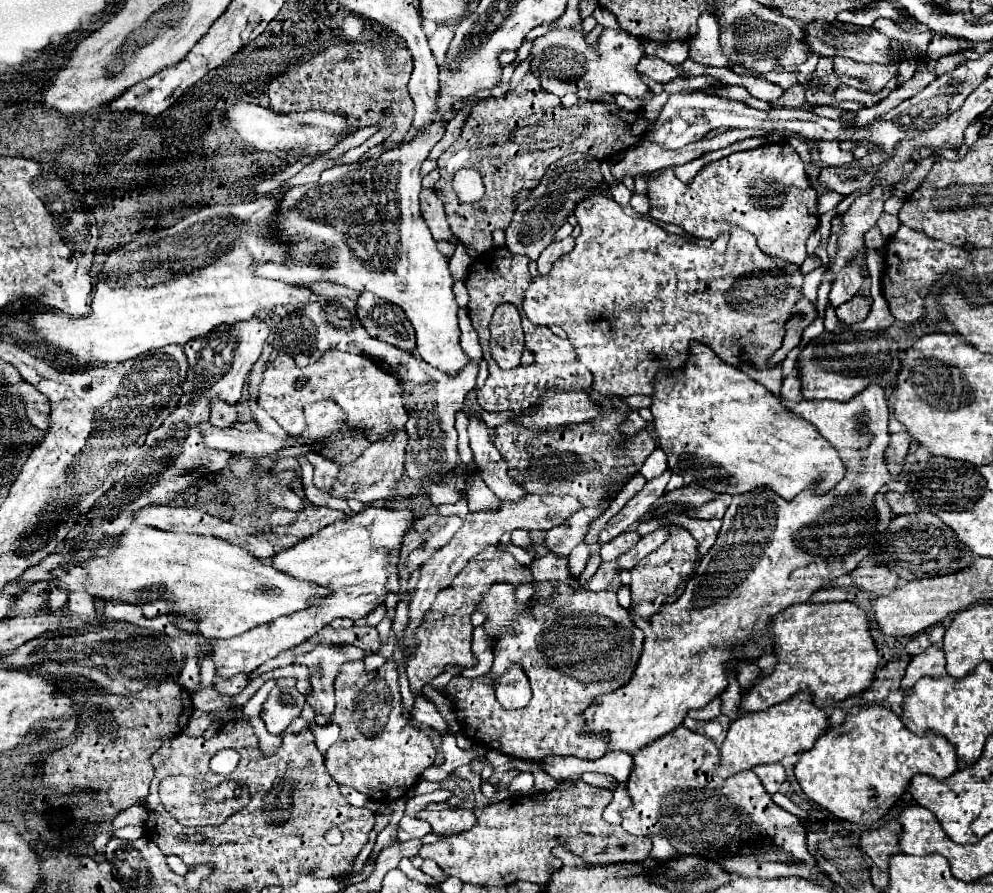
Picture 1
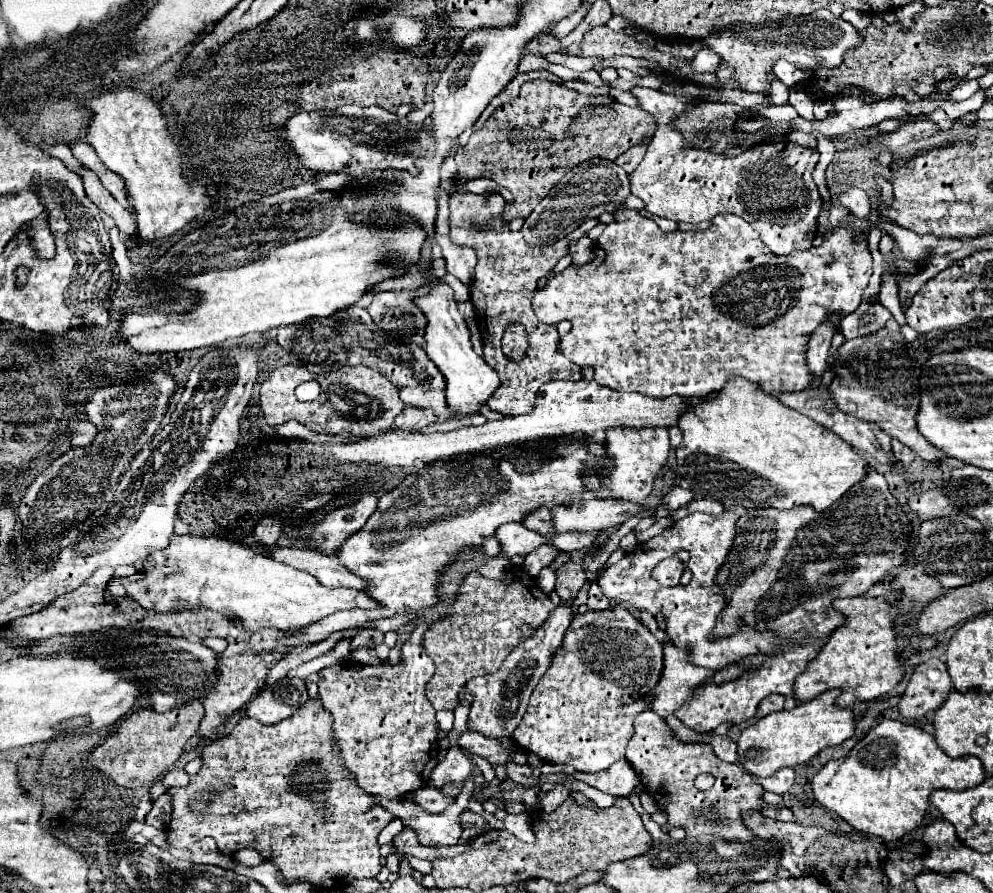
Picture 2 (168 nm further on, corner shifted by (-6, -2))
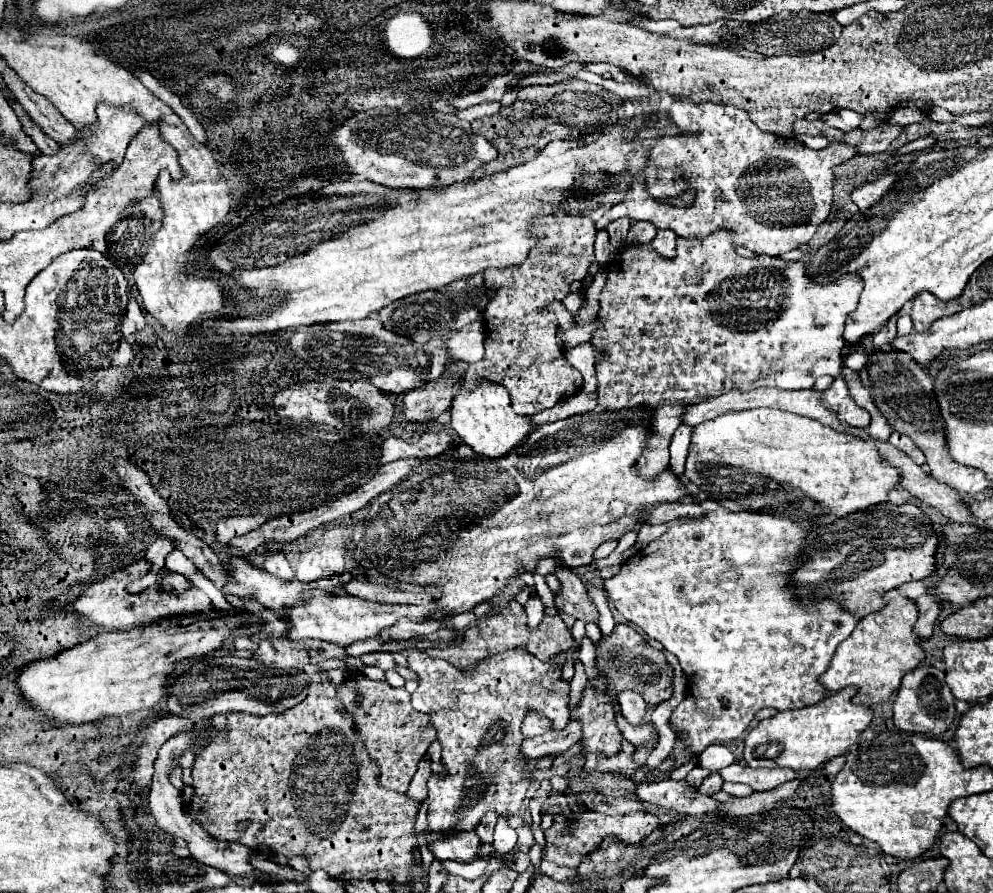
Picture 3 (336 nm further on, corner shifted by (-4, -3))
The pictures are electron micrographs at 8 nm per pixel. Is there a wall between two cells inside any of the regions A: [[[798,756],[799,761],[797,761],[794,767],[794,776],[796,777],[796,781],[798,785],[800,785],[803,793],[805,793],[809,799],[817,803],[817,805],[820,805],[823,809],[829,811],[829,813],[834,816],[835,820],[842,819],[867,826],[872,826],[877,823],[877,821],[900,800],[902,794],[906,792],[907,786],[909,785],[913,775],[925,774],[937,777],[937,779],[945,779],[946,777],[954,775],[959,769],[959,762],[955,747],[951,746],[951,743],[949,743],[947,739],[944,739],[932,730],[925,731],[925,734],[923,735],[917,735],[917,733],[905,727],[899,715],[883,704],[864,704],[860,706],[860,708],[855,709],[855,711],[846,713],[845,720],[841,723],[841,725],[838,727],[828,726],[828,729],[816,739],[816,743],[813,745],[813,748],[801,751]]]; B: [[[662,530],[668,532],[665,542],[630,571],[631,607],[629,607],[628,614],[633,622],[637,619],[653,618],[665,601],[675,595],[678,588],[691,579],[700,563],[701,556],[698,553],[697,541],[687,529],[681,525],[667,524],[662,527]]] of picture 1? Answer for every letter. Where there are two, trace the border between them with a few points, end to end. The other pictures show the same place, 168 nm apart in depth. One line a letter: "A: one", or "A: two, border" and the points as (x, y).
A: one
B: one

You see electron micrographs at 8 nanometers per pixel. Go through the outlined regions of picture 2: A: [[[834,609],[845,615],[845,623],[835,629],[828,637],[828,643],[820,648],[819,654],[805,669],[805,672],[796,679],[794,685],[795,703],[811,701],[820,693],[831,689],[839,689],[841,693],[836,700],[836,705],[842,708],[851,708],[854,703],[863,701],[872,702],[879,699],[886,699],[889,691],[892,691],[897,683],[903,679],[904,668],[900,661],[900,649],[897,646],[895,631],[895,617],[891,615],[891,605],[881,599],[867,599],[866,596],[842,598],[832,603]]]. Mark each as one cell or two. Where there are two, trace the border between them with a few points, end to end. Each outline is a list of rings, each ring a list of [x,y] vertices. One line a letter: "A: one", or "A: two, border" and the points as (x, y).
A: one

